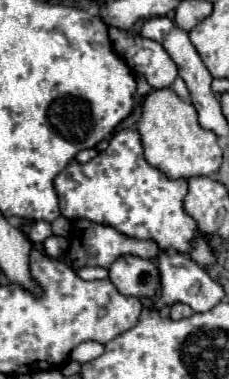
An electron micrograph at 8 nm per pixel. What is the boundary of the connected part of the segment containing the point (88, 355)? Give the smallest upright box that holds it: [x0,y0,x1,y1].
[71,342,103,362]

